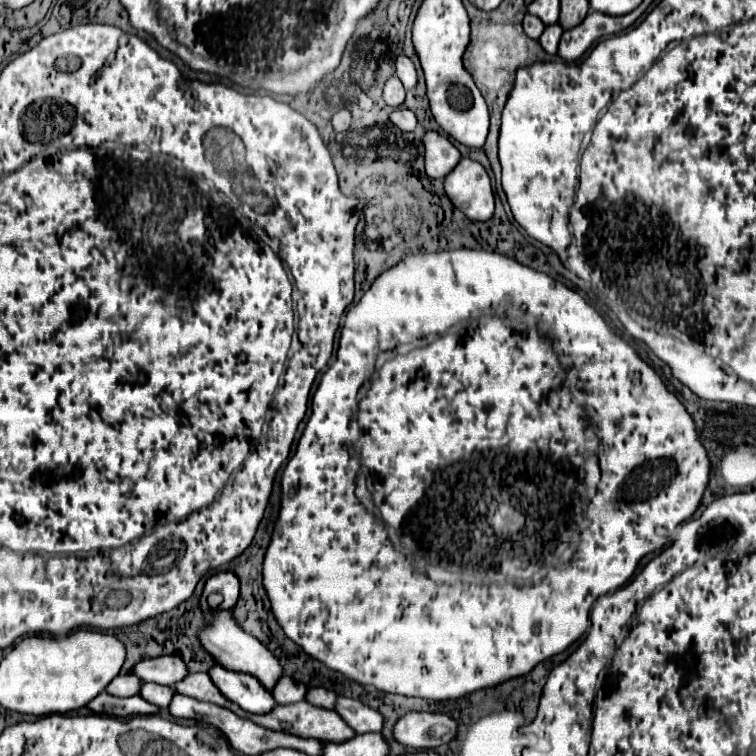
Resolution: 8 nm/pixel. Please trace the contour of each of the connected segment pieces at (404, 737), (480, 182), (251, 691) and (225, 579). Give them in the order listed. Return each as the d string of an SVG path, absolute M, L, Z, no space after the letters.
M408 712L394 726L394 738L410 748L428 750L456 738L458 724L440 712Z
M462 158L444 186L452 204L470 220L484 222L494 216L492 182L480 162Z
M218 664L208 674L212 682L220 688L220 692L228 700L236 702L242 710L252 712L252 714L264 714L276 708L274 696L254 676L230 672L226 668L220 668Z
M218 572L218 574L212 574L204 586L204 594L202 594L202 600L200 600L200 606L204 612L208 612L206 608L206 596L210 596L212 592L220 592L224 596L224 602L220 608L226 608L226 610L232 610L236 600L238 600L238 578L234 572Z

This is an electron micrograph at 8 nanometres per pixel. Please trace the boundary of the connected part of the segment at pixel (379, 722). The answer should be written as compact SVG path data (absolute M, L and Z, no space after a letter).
M340 696L336 702L336 712L346 720L346 724L356 732L356 734L366 734L366 732L382 732L384 720L380 712L364 706L360 700L352 700L346 696Z

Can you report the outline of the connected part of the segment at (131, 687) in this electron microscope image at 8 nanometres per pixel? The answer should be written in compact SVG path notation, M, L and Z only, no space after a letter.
M124 674L124 676L116 676L116 678L108 684L106 692L114 694L114 696L134 696L134 694L140 692L142 684L144 684L144 682L142 682L138 676L134 676L134 674Z

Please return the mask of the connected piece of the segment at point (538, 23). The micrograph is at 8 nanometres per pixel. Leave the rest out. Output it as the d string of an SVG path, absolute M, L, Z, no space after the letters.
M526 14L526 16L524 16L524 32L526 32L526 36L530 36L532 40L538 40L538 38L542 36L542 32L544 32L542 20L536 18L536 16L532 16L532 14Z

